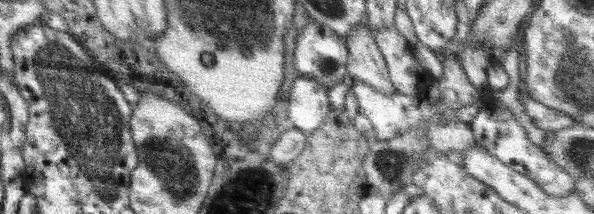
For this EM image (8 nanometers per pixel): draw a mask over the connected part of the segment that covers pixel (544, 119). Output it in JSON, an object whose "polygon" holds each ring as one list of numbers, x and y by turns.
{"polygon":[[524,91,521,92,520,99,521,104,524,106,525,112,528,116,530,116,533,124,543,130,548,132,557,131,577,124,561,112,552,110,536,100,533,100]]}

